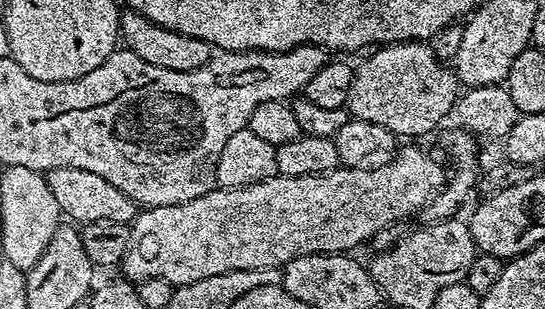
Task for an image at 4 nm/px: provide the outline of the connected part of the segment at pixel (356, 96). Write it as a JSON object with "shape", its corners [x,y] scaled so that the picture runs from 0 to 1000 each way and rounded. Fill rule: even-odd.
{"shape":[[[780,133],[723,136],[695,149],[672,181],[664,204],[650,214],[646,285],[639,285],[633,353],[644,385],[694,401],[725,440],[745,443],[745,453],[767,453],[772,434],[793,430],[824,369],[828,379],[844,301],[844,269],[831,223],[796,178],[794,146]]]}

